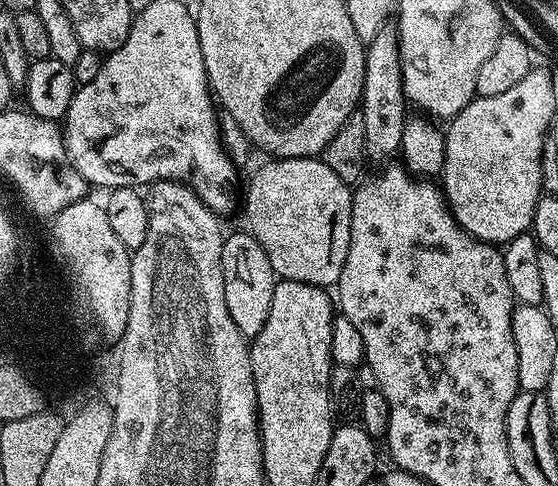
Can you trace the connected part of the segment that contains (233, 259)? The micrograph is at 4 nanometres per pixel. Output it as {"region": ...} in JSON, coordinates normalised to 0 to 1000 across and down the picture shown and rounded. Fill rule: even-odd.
{"region":[[[448,475],[421,477],[405,488],[396,523],[396,564],[403,580],[403,630],[410,630],[410,646],[425,679],[444,695],[453,695],[475,671],[475,654],[482,654],[482,630],[489,623],[489,597],[496,570],[482,539],[482,523],[468,514],[468,498],[450,488]]]}

